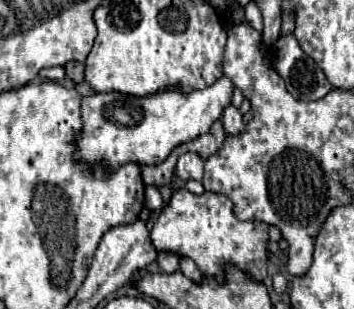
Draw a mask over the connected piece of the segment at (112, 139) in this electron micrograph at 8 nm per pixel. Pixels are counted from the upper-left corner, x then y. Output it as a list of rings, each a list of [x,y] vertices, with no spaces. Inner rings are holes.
[[[222,76],[220,80],[216,80],[212,86],[206,86],[202,90],[190,90],[184,92],[182,86],[168,86],[152,96],[128,96],[128,94],[120,94],[120,92],[108,92],[108,94],[94,94],[94,96],[86,96],[82,98],[82,132],[76,138],[76,158],[88,164],[96,164],[96,162],[104,162],[110,168],[116,168],[120,164],[126,162],[138,162],[138,164],[160,164],[168,158],[168,154],[188,142],[194,140],[202,134],[206,134],[210,130],[210,126],[222,116],[224,108],[232,104],[232,82]]]

